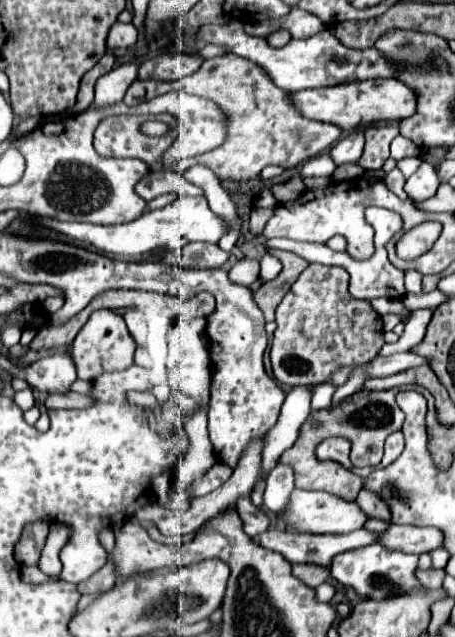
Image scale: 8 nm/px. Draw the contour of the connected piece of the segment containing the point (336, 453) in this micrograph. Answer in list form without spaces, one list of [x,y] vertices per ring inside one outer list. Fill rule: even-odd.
[[[338,436],[338,438],[326,438],[326,440],[322,440],[316,446],[316,458],[318,460],[340,462],[342,466],[346,466],[348,470],[356,472],[362,478],[366,478],[374,470],[374,468],[356,468],[356,466],[352,466],[348,454],[350,454],[350,440],[348,438],[342,438],[342,436]]]

